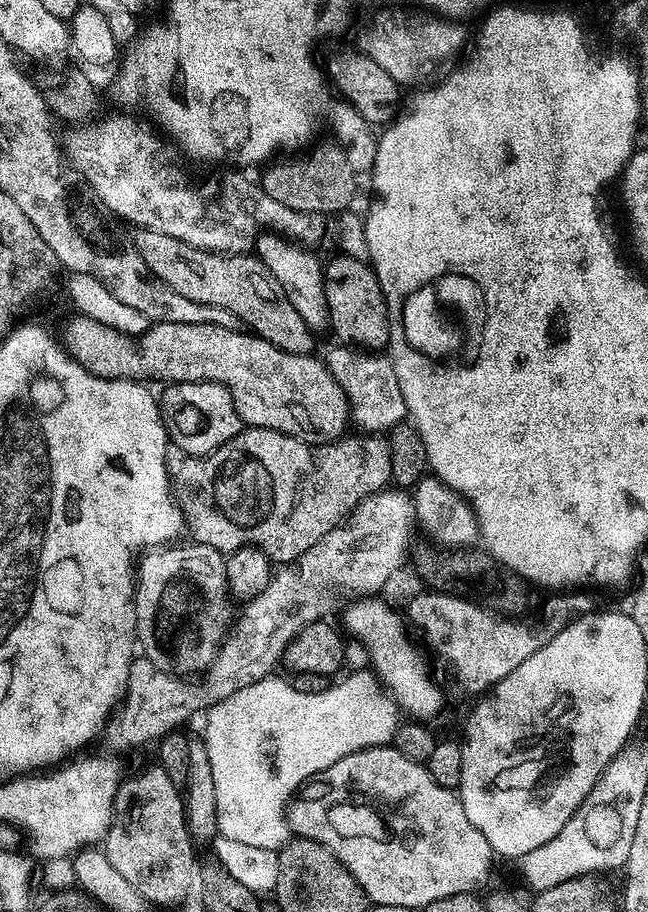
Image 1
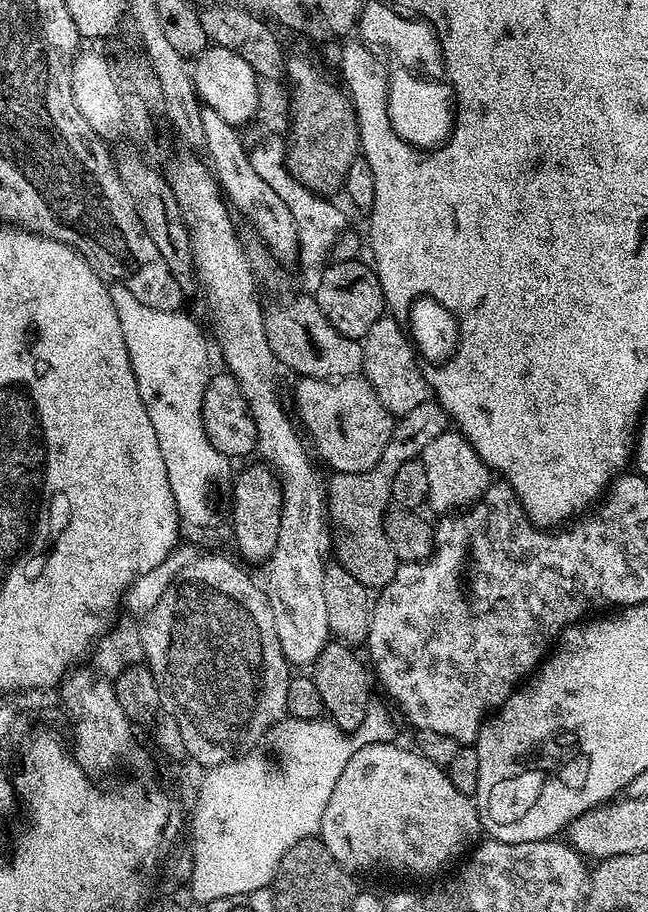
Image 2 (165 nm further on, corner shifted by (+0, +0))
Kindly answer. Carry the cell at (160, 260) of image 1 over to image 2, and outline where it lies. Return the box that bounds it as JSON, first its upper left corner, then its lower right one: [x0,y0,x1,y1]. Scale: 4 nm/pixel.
[264,295,364,380]

